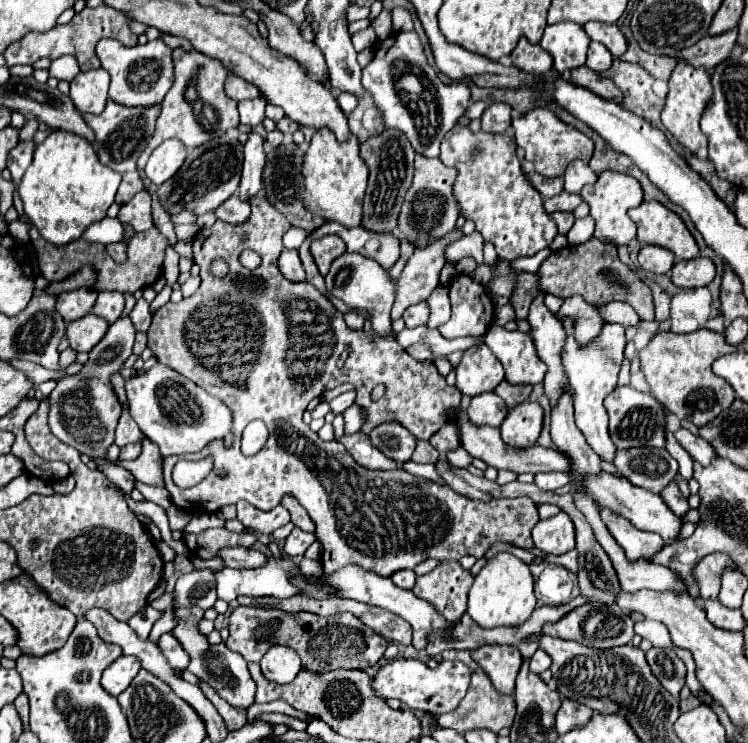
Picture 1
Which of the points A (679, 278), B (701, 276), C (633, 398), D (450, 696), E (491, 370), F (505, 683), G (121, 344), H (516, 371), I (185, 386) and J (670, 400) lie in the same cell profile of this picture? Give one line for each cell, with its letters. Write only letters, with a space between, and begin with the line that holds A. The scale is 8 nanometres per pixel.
A B
C
D
E
F
G
H
I
J

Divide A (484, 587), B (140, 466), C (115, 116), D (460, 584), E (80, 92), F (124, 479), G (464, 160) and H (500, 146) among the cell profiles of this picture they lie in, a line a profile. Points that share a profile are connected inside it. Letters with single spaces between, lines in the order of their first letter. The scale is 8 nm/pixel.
A
B
C
D
E
F
G H

